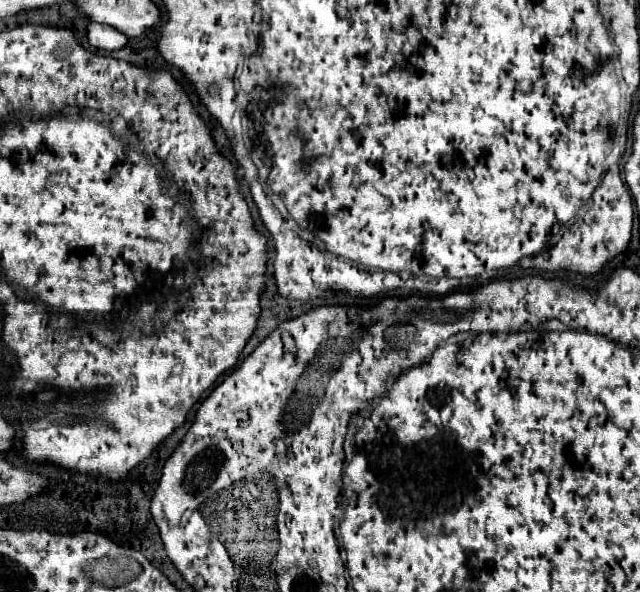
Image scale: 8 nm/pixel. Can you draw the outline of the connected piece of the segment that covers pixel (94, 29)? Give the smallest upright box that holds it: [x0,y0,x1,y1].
[89,23,127,51]

